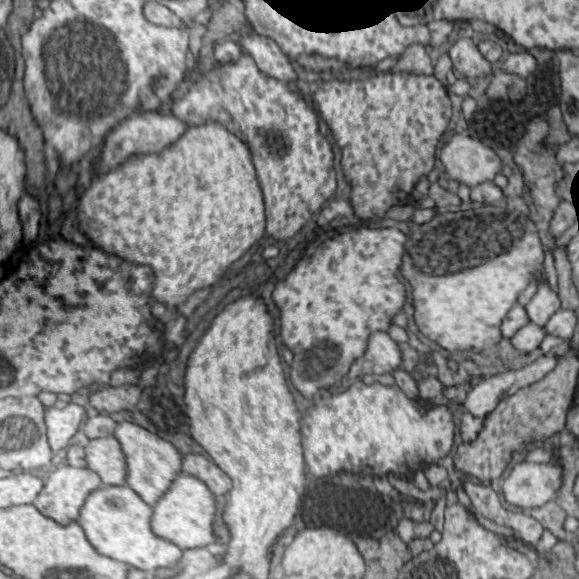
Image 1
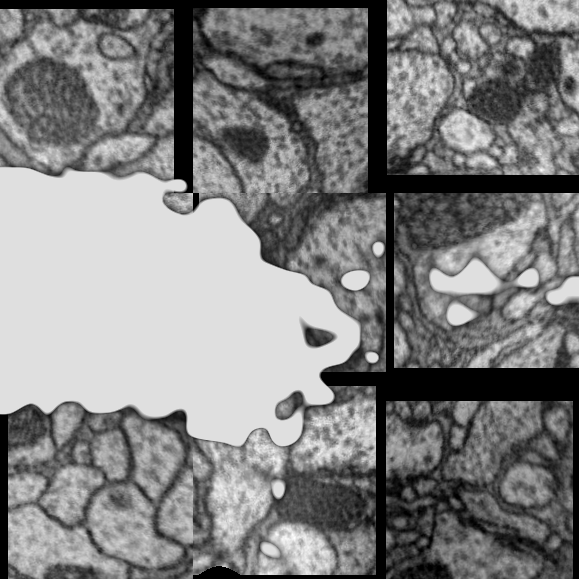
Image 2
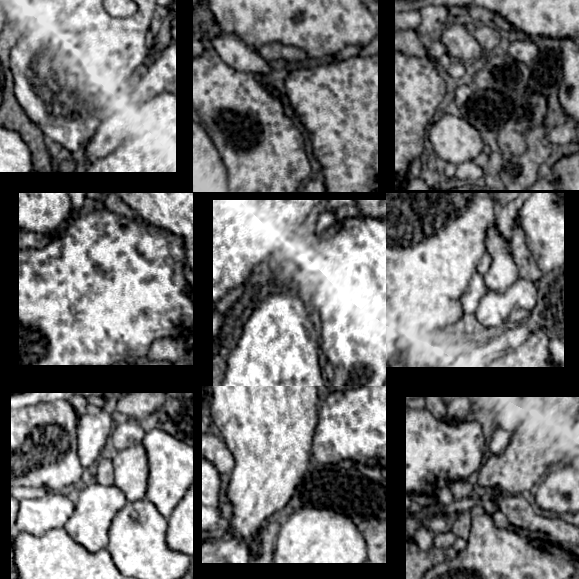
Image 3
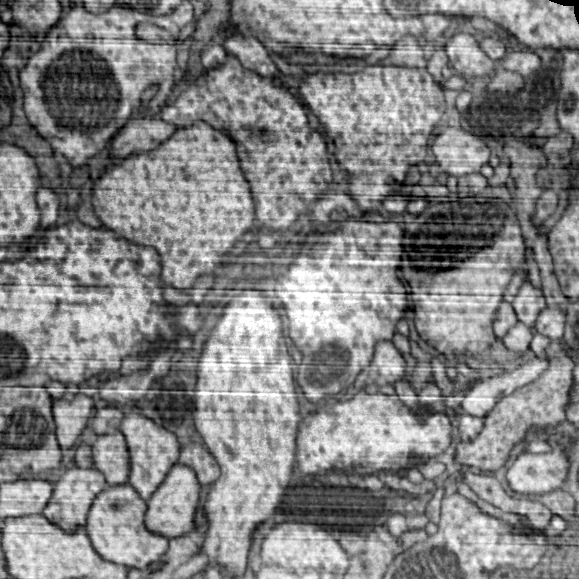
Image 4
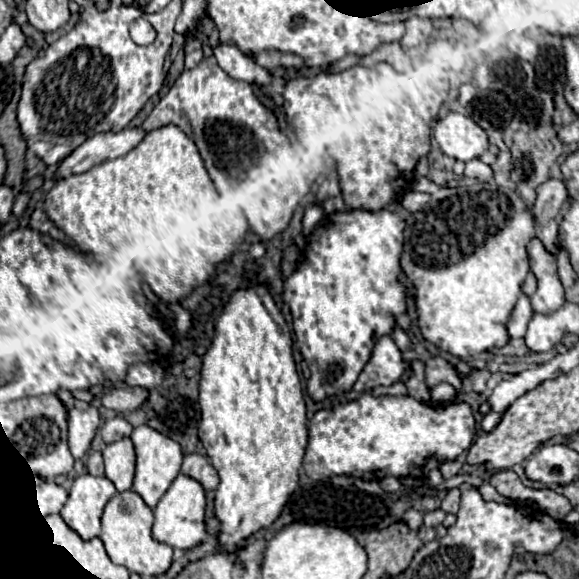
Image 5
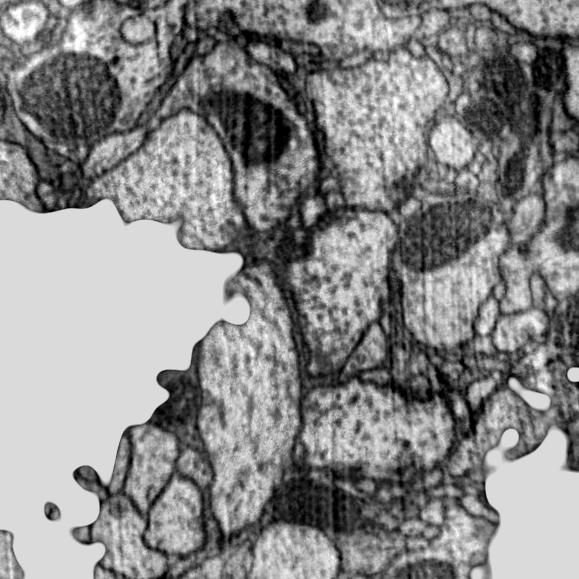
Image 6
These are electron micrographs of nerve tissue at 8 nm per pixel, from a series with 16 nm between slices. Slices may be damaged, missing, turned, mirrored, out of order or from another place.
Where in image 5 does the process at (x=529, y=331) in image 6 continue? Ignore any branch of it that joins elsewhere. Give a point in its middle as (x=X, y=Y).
(x=543, y=335)

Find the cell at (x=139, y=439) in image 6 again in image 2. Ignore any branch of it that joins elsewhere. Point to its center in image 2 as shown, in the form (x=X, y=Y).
(x=157, y=449)

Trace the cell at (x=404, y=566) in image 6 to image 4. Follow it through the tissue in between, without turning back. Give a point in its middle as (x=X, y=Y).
(x=436, y=578)

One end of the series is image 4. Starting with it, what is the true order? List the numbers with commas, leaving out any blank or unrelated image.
4, 1, 2, 3, 5, 6

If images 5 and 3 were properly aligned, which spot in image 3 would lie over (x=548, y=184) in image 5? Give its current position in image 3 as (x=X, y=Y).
(x=536, y=185)

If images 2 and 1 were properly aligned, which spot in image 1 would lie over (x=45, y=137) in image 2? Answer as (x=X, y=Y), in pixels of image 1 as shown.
(x=68, y=109)

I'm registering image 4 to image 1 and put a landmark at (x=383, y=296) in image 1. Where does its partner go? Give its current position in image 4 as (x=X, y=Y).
(x=386, y=300)

